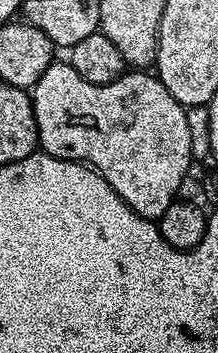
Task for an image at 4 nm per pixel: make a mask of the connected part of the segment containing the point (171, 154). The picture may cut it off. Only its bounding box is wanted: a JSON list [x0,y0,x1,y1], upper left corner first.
[33,61,193,221]

